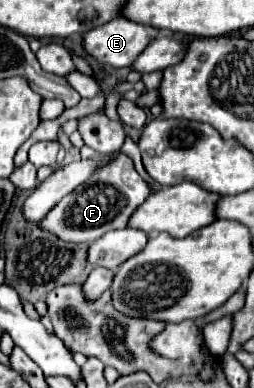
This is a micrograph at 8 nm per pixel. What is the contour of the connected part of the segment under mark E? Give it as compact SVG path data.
M117 17L101 27L91 29L85 35L83 47L101 65L107 67L131 67L133 59L145 51L149 41L157 37L159 29L131 23L125 17Z

